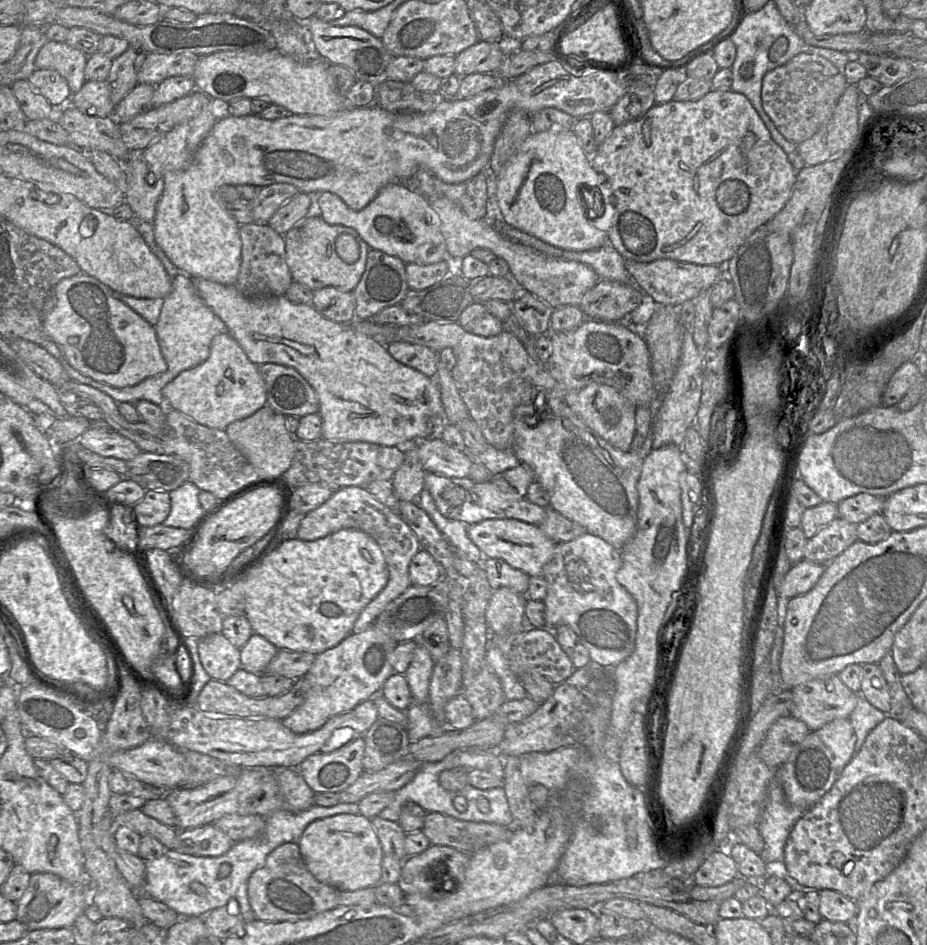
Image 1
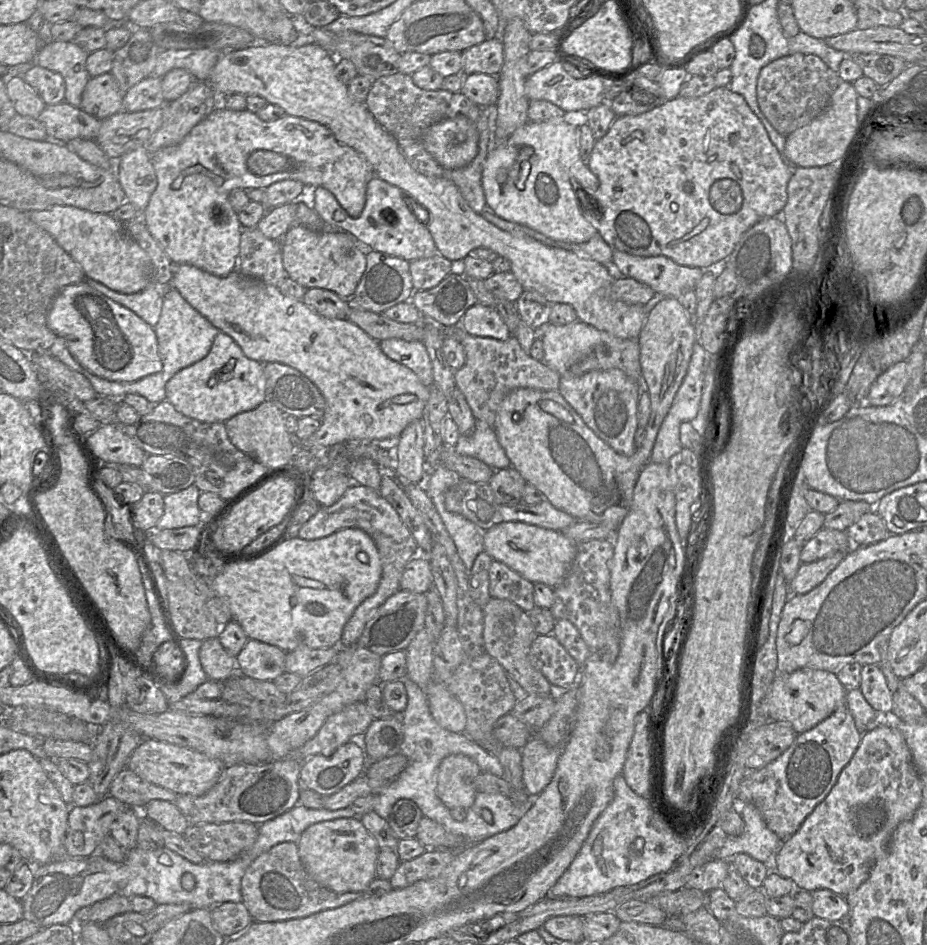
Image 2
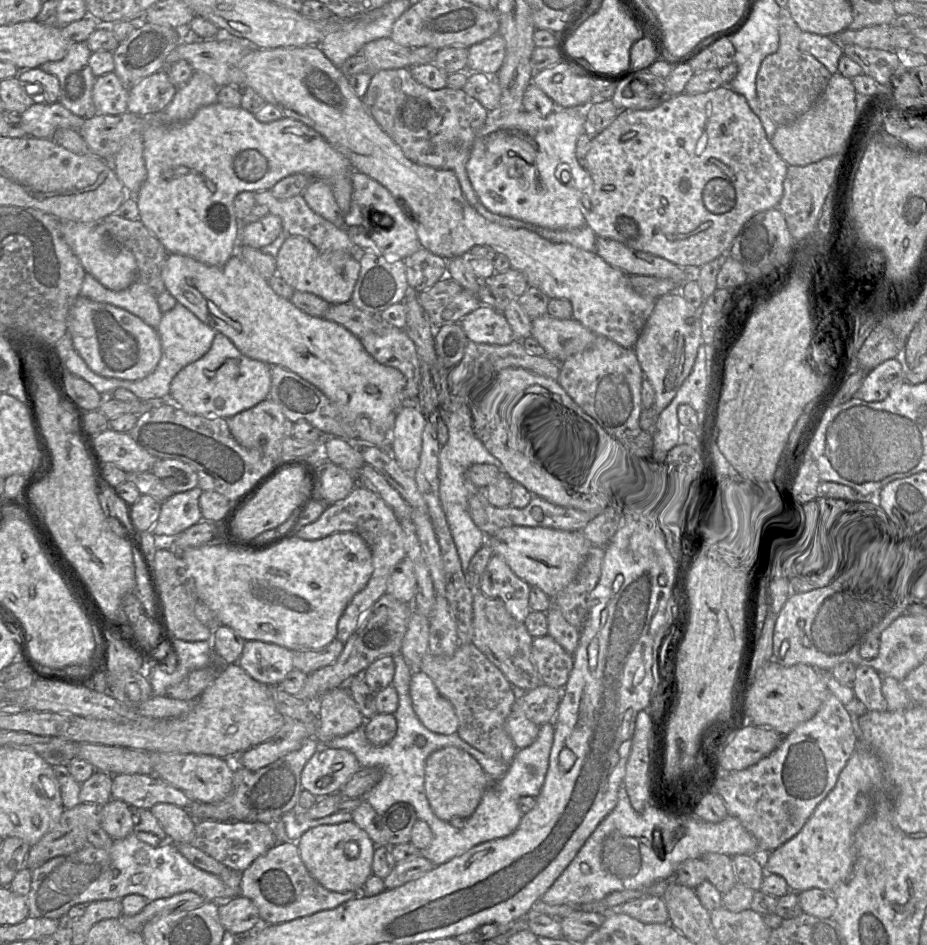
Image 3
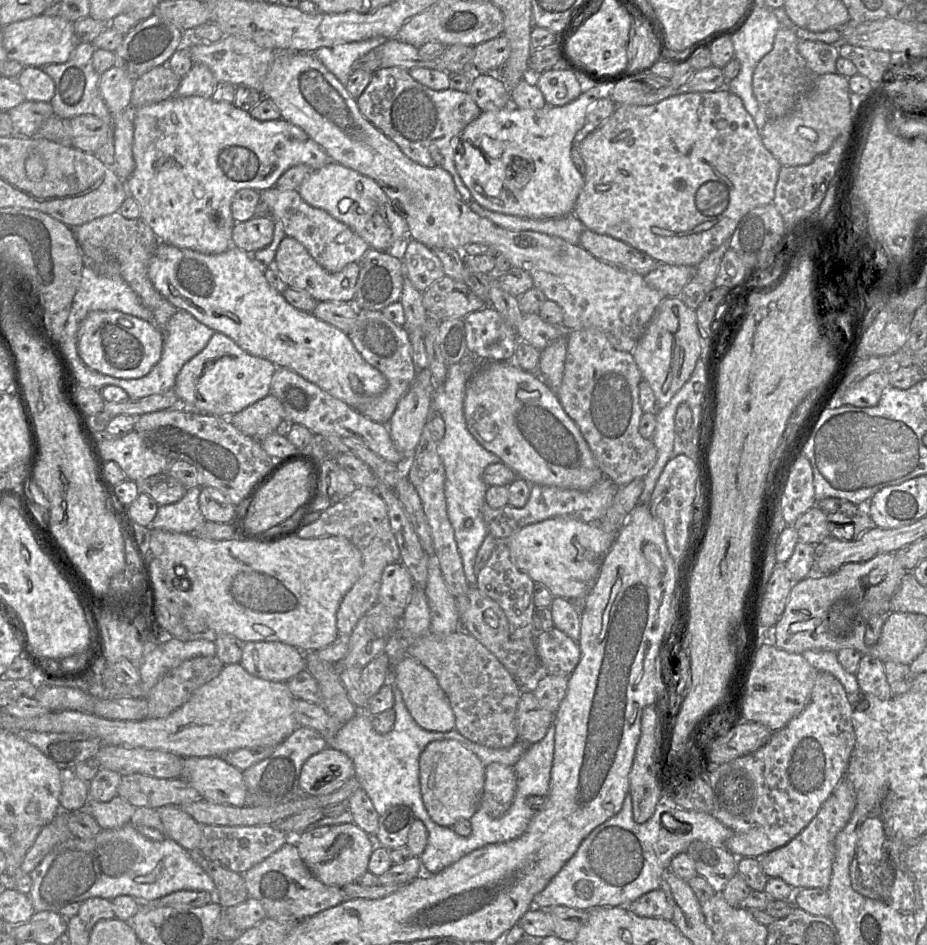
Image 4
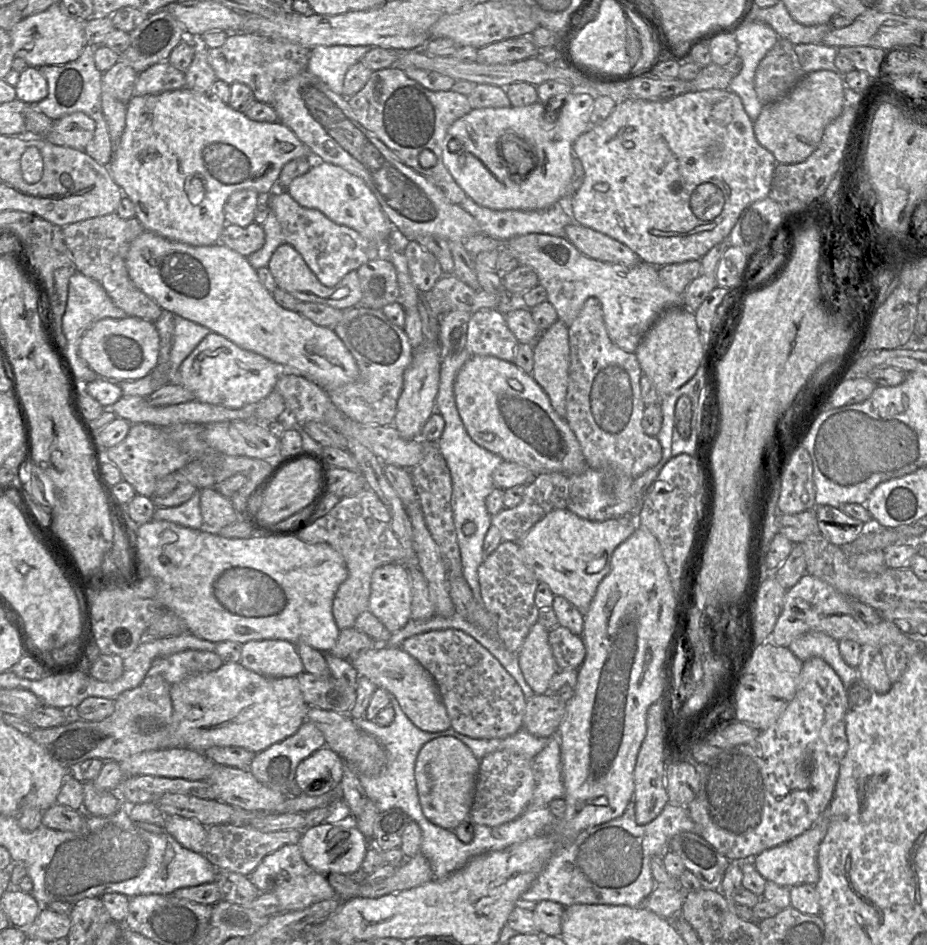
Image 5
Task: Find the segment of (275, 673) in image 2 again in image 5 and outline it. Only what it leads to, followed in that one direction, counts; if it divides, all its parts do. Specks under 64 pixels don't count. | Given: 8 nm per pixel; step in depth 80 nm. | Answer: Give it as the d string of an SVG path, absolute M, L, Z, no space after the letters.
M254 640L243 644L240 664L266 677L297 677L304 665L297 646L287 640Z

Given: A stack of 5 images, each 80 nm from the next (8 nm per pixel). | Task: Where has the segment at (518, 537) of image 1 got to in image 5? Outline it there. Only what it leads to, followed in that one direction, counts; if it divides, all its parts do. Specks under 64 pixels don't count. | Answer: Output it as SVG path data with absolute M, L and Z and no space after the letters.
M556 509L538 521L517 543L524 563L534 572L539 583L547 584L554 596L564 597L584 615L598 585L610 571L613 551L629 538L636 528L635 513L605 521L589 521L569 510Z

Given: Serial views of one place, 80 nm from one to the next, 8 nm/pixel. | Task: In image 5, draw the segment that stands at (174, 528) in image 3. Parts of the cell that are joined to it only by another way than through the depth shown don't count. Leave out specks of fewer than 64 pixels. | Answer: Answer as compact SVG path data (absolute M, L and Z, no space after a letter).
M200 490L185 503L176 507L156 507L152 520L169 521L177 525L195 529L205 529L200 510Z

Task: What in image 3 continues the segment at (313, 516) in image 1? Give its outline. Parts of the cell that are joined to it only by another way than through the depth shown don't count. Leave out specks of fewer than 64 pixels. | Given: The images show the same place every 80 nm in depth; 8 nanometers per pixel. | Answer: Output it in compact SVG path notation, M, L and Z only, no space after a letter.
M358 484L345 499L328 505L316 521L301 528L296 536L304 540L317 540L340 532L358 534L365 541L371 551L373 566L366 586L353 596L338 621L336 639L345 644L367 611L386 594L390 574L406 558L406 551L405 534L393 510L377 494Z

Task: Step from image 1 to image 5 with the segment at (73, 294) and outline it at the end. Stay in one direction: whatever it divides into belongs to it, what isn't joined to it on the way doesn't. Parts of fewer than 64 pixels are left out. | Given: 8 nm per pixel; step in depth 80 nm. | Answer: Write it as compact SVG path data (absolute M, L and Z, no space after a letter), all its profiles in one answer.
M138 317L105 318L83 334L79 353L88 366L109 381L137 380L150 374L158 364L160 337L154 322Z

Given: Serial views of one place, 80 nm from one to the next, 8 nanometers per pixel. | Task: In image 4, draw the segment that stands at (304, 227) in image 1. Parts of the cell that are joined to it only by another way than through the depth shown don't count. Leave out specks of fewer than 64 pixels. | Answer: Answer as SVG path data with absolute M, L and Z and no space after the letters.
M285 237L275 255L272 265L286 282L289 288L306 291L318 302L347 302L353 303L356 295L356 285L360 273L358 262L347 264L337 273L328 272L319 265L307 249L297 240Z

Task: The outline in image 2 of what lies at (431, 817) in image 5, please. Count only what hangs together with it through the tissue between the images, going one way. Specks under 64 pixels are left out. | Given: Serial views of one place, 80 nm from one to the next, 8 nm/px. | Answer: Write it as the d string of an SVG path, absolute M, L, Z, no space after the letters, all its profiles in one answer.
M465 755L445 757L437 772L438 798L449 810L458 807L469 809L477 793L474 781L481 772L477 763Z

